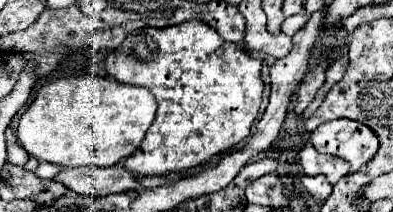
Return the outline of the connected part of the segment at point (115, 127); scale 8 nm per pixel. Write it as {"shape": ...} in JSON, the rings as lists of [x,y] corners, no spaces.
{"shape":[[[101,76],[59,78],[39,88],[35,100],[19,120],[17,140],[31,156],[43,162],[59,166],[115,166],[139,148],[147,134],[147,128],[155,118],[155,110],[157,102],[147,88],[121,84],[117,80],[107,80]]]}

